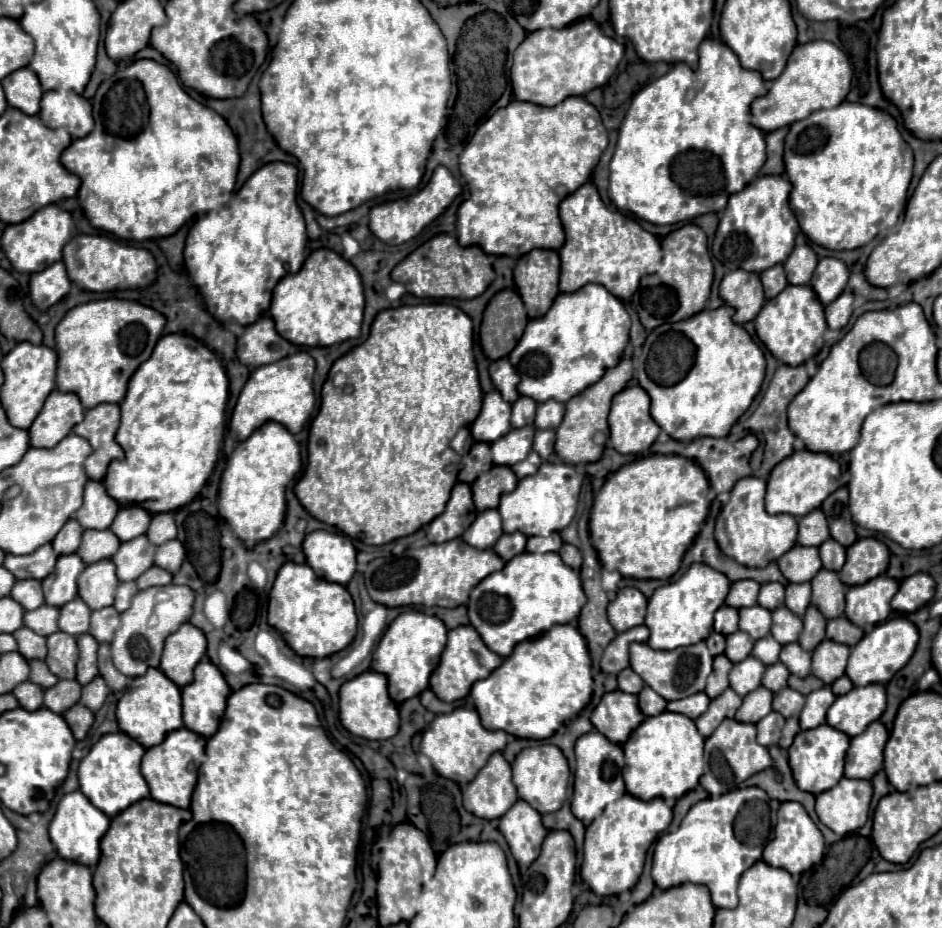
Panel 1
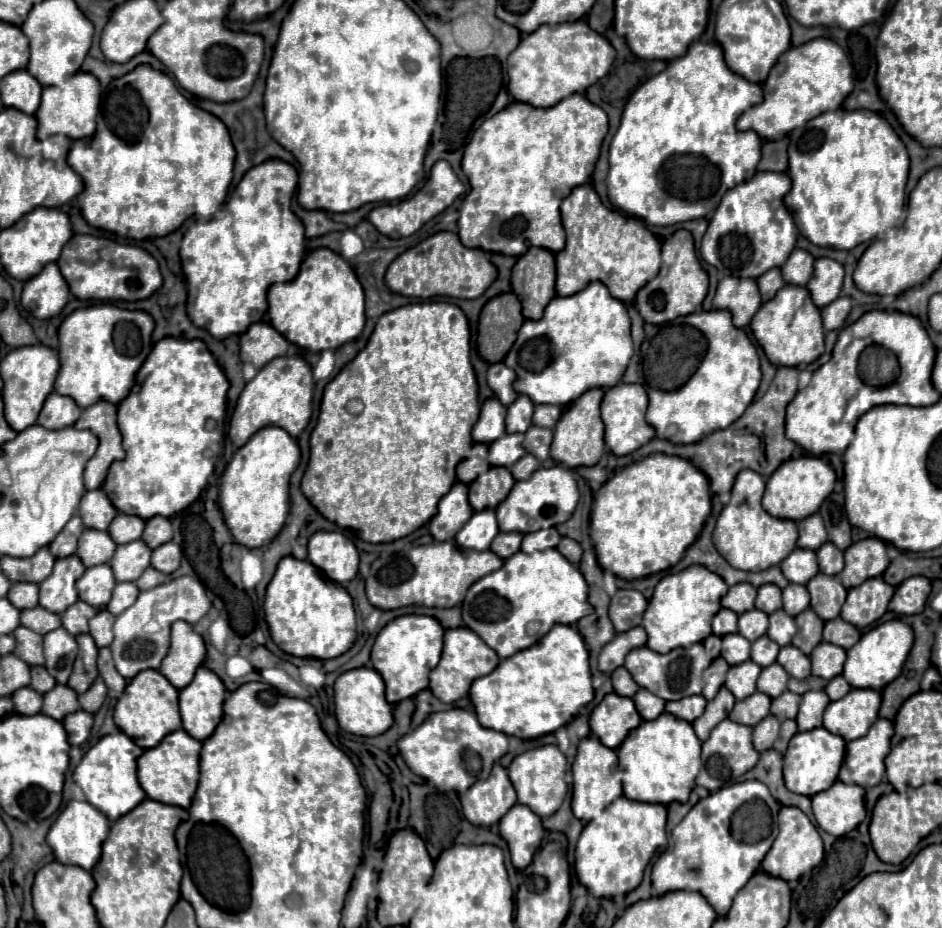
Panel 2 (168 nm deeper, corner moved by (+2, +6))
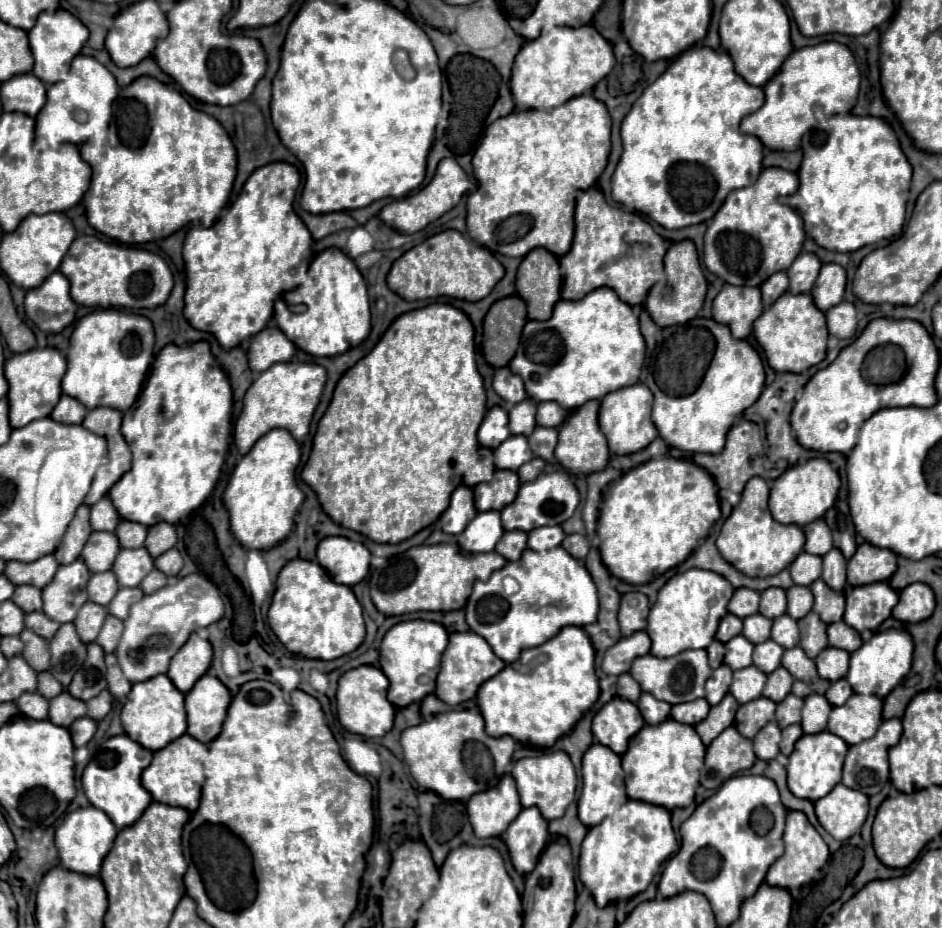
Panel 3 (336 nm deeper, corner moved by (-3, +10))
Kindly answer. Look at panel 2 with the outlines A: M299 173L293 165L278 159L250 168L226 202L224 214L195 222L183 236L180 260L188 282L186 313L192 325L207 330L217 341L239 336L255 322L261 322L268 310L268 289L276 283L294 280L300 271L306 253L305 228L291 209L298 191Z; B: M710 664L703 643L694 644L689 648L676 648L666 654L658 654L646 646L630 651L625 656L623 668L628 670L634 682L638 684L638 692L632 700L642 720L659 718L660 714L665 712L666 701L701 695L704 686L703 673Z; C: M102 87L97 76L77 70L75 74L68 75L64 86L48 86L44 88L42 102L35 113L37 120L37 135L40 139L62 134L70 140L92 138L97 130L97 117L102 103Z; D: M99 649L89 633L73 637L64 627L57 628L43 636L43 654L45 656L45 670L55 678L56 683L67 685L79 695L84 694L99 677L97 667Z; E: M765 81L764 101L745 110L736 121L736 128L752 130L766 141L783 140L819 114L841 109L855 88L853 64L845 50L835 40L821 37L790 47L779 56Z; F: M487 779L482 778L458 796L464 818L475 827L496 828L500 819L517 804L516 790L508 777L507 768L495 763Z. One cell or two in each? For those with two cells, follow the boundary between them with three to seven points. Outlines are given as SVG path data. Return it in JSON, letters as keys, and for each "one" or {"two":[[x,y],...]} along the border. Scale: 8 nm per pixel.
{"A":"one","B":{"two":[[639,688],[643,687],[665,701]]},"C":"one","D":{"two":[[76,637],[76,657],[72,664],[67,684]]},"E":"one","F":"one"}

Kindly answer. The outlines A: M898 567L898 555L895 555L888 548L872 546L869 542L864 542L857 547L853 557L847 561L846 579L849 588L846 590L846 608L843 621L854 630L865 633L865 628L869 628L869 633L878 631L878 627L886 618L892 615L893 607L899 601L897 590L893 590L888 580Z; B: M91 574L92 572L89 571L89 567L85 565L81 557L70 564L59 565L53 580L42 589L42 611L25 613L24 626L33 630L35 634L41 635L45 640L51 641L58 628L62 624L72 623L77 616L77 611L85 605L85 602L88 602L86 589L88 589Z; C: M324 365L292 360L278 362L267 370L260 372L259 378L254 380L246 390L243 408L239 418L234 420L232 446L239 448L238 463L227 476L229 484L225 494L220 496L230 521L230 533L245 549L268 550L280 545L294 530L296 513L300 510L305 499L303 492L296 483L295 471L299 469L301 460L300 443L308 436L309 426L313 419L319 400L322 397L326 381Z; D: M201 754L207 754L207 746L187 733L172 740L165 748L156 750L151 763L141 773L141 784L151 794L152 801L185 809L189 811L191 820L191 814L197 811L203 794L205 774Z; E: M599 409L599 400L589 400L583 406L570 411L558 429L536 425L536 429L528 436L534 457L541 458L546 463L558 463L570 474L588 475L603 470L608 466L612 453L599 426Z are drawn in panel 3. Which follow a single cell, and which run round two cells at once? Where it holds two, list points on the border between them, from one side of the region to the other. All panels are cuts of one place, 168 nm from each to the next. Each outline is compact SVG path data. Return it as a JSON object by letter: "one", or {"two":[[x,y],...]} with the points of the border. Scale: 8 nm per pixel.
{"A":{"two":[[887,581],[872,581],[867,584],[849,587]]},"B":{"two":[[41,611],[44,611],[61,625]]},"C":{"two":[[299,443],[286,429],[273,428],[263,434],[244,454],[239,456]]},"D":"one","E":{"two":[[558,429],[556,446],[553,450],[556,462]]}}

